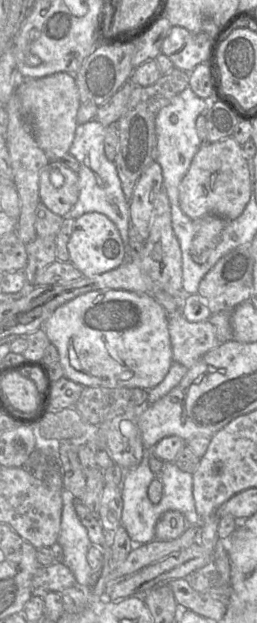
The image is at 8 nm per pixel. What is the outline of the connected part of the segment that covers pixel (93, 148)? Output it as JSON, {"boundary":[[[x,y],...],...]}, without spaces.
{"boundary":[[[95,119],[77,126],[69,154],[74,156],[80,163],[77,172],[79,196],[71,210],[62,217],[64,219],[76,219],[87,212],[102,213],[117,226],[126,248],[129,244],[129,201],[123,193],[116,166],[105,155],[105,135],[106,126]]]}

